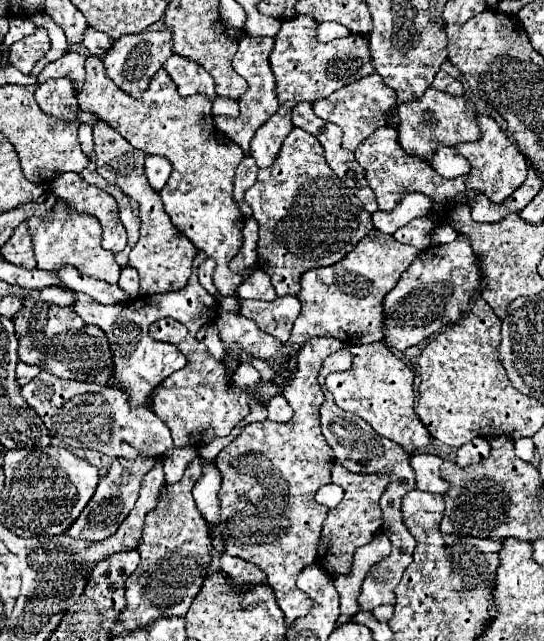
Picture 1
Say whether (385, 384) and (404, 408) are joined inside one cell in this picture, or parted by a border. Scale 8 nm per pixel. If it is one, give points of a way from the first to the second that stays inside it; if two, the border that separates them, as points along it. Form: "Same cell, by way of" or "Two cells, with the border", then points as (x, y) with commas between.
Same cell, by way of (395, 396)

